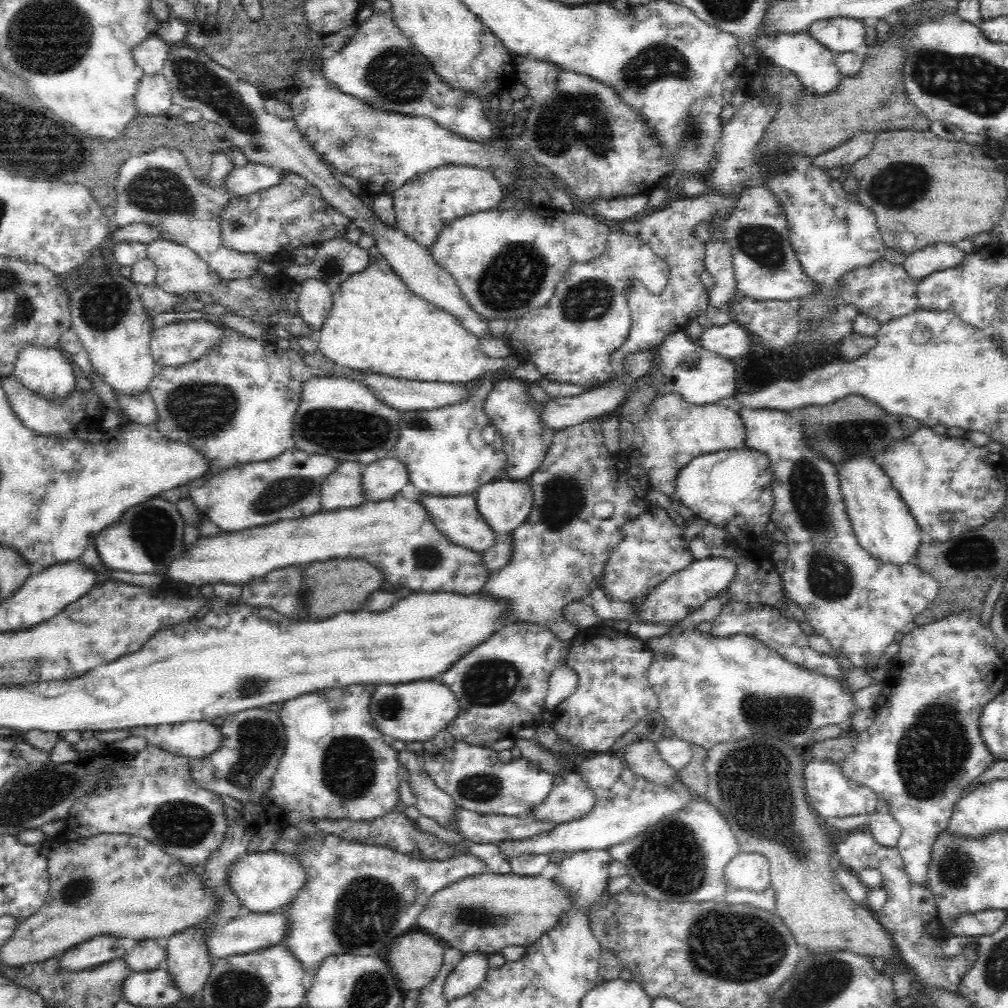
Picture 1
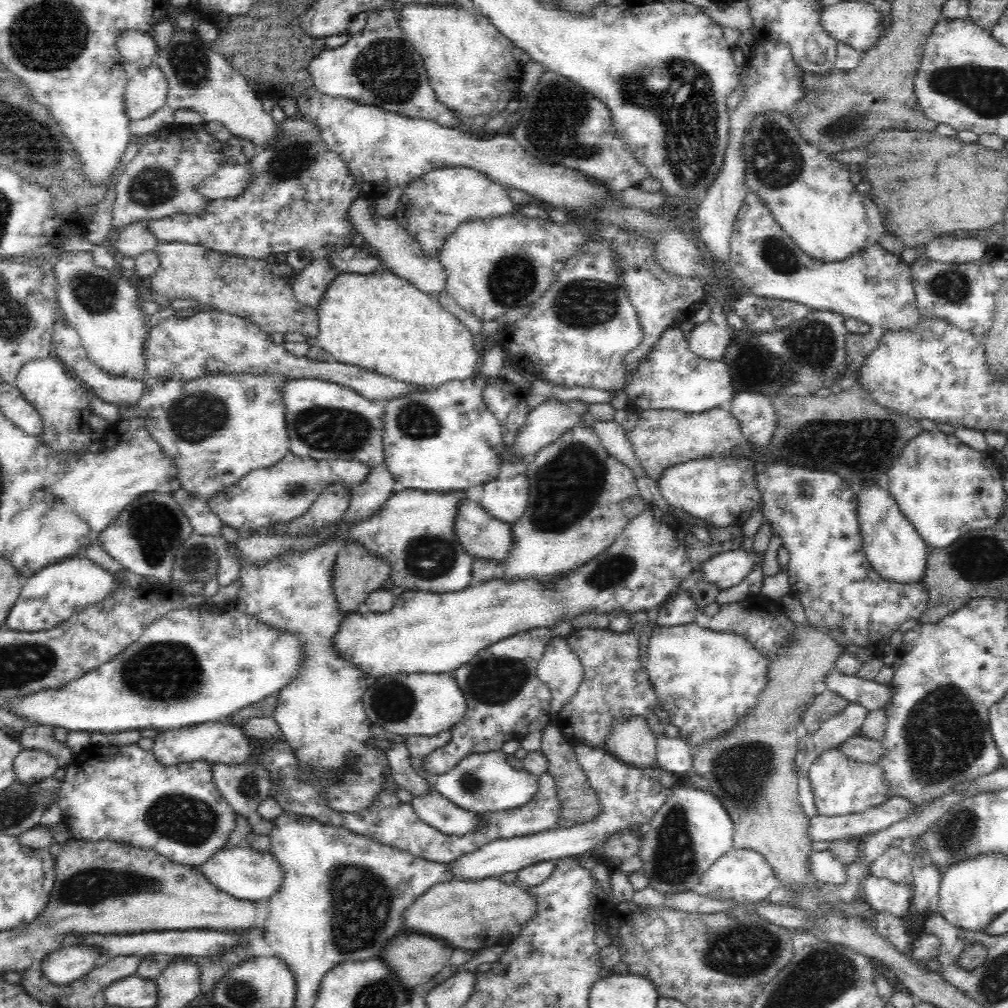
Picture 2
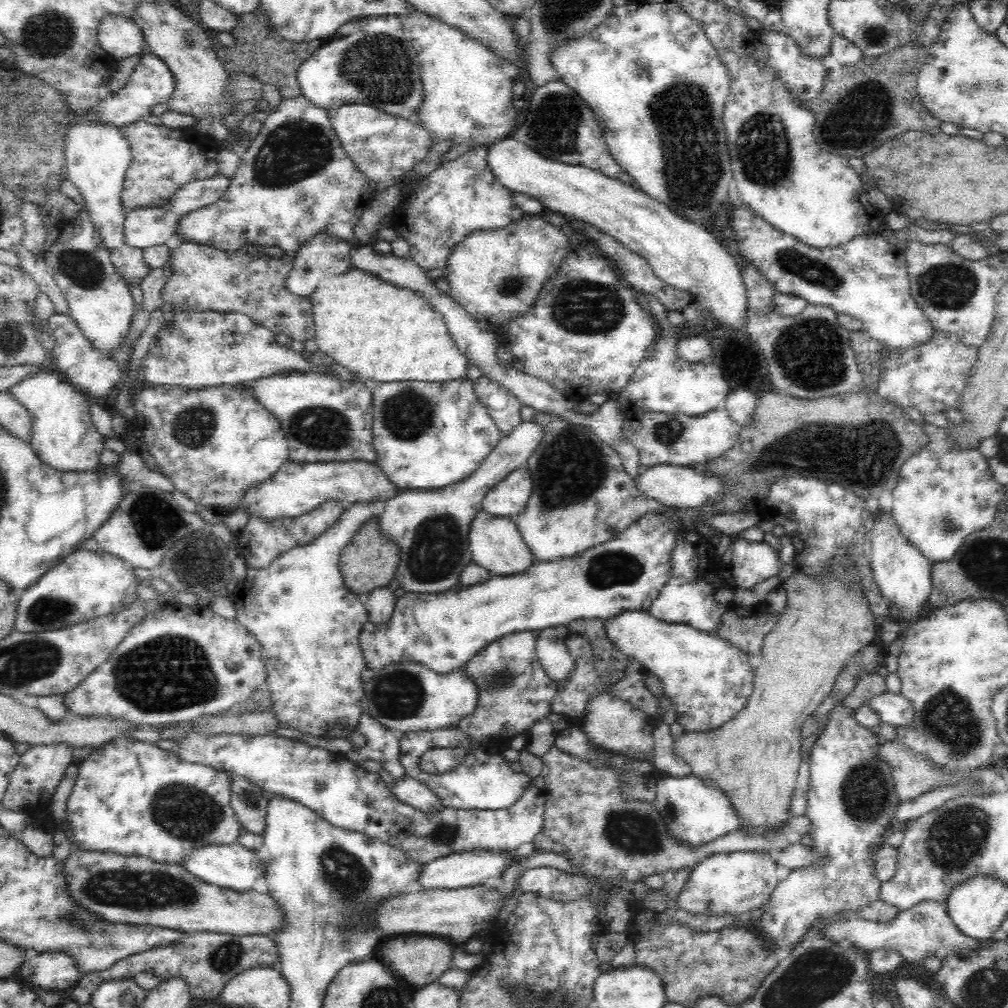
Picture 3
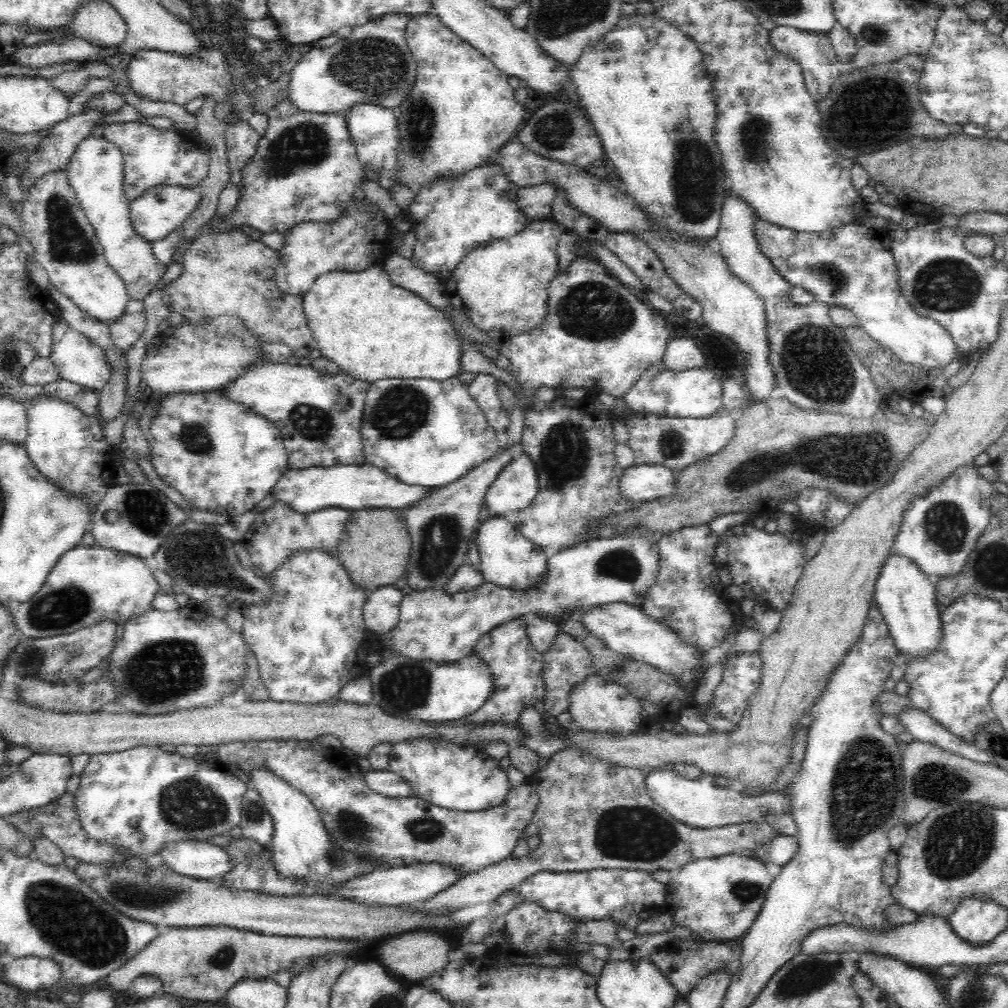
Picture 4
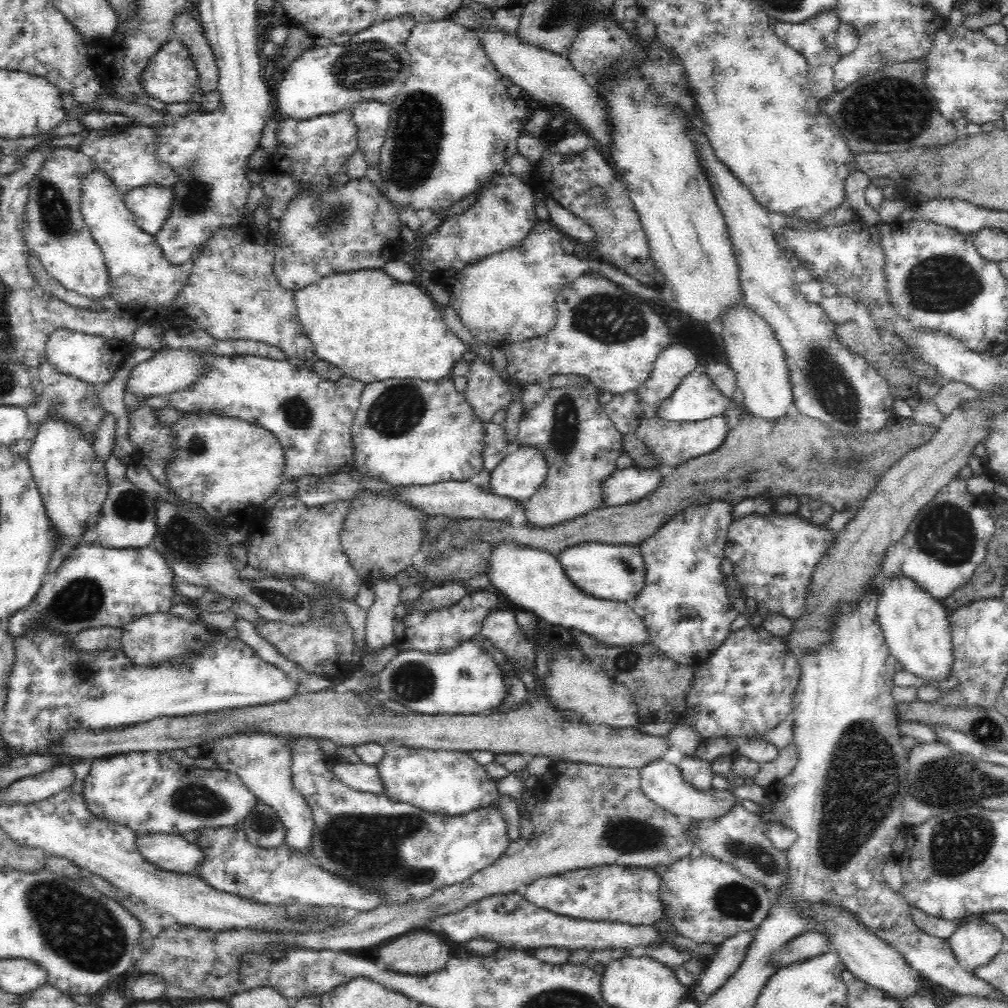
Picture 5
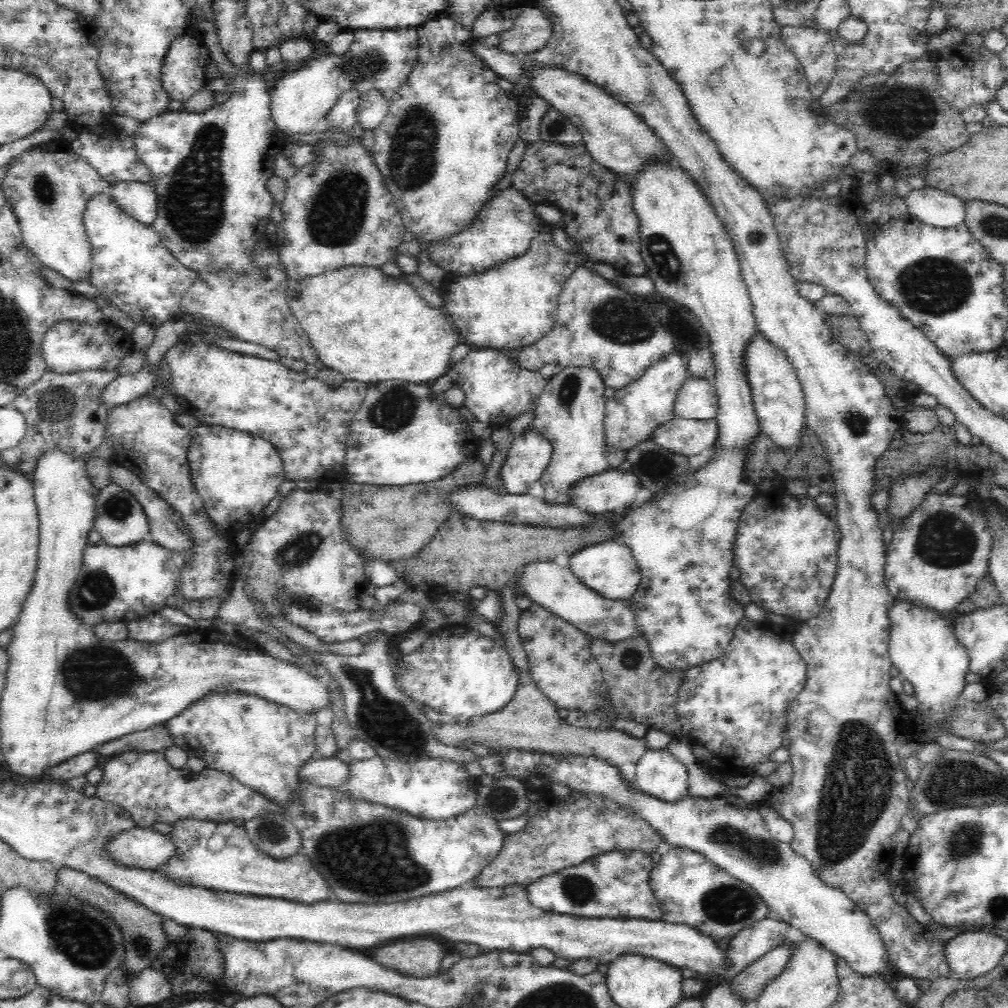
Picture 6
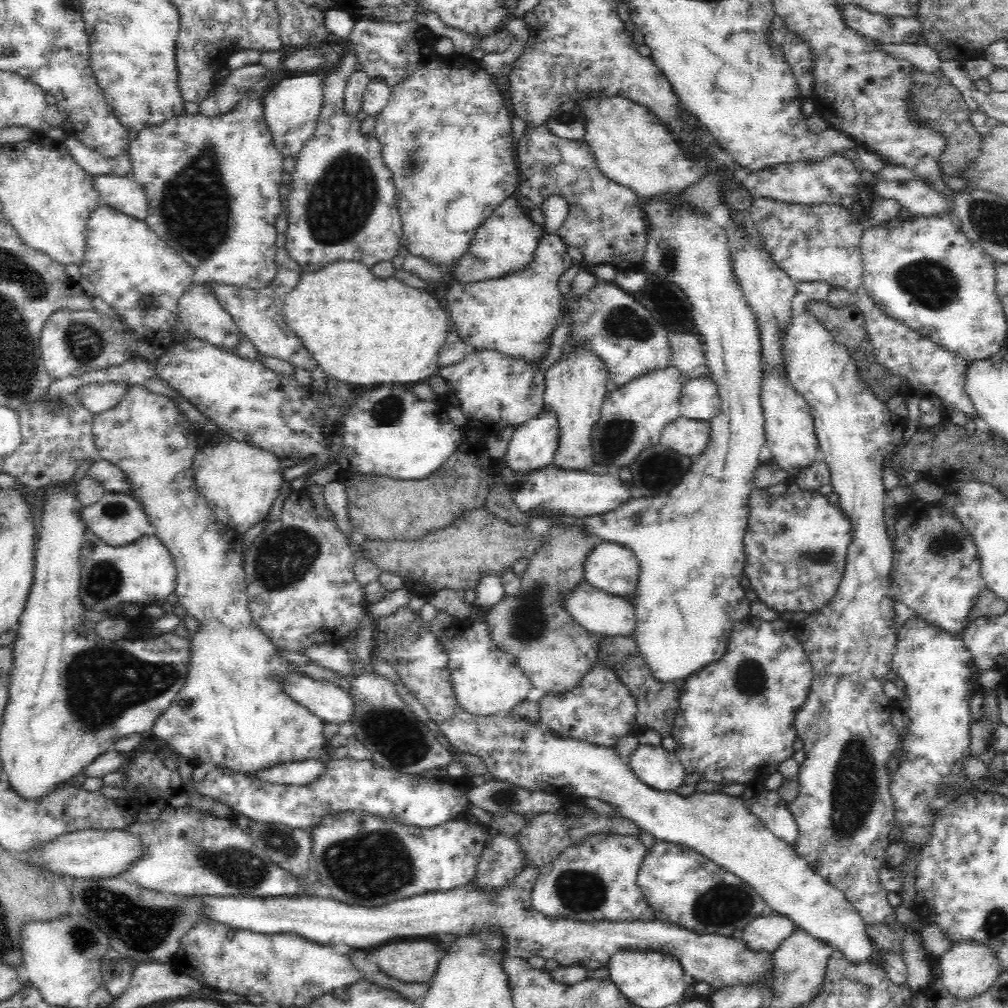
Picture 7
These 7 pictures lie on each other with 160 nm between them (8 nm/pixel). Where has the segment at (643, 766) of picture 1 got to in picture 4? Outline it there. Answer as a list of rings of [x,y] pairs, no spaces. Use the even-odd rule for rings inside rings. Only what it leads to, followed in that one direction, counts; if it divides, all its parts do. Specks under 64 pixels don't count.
[[[597,672],[586,676],[568,696],[568,712],[572,715],[572,725],[582,730],[601,730],[616,734],[630,734],[643,730],[645,715],[641,701],[618,684],[604,680]]]

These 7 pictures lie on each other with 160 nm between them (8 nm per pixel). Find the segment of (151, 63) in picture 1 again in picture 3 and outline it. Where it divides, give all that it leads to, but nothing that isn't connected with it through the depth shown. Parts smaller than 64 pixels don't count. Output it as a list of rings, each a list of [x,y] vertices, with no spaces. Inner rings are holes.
[[[119,14],[102,16],[96,37],[98,37],[98,46],[117,60],[146,52],[140,27],[134,24],[132,18]]]

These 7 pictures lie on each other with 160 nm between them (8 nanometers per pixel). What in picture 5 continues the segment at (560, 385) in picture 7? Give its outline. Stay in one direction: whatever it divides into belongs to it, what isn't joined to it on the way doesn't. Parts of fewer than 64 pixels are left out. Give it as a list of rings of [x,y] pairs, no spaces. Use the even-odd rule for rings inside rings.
[[[582,376],[583,381],[574,384],[565,384],[559,387],[548,388],[540,404],[524,414],[518,424],[518,445],[536,447],[544,453],[548,463],[547,478],[542,487],[525,501],[525,516],[528,524],[533,526],[556,526],[560,522],[572,520],[582,516],[590,510],[604,507],[602,501],[603,481],[608,479],[617,470],[617,460],[620,455],[624,455],[624,438],[614,427],[612,420],[605,414],[604,406],[598,402],[599,388],[589,382],[586,376]]]

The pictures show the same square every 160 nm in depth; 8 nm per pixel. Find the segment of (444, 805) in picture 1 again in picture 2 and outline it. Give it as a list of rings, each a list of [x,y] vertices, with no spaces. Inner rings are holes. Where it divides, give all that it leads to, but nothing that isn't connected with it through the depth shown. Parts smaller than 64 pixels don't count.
[[[399,738],[389,739],[391,746],[382,749],[382,751],[384,751],[386,763],[388,763],[389,771],[397,786],[403,788],[406,792],[410,792],[412,796],[418,796],[418,794],[424,794],[426,790],[430,790],[426,780],[412,770],[409,761],[410,755],[408,755],[404,740]]]

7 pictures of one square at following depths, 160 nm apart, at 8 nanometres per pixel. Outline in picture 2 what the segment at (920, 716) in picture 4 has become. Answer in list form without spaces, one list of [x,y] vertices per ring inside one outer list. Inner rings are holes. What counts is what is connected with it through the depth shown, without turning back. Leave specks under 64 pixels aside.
[[[834,669],[826,679],[827,690],[839,694],[849,703],[858,703],[868,712],[884,711],[893,701],[889,686],[864,680],[858,675],[846,676]]]

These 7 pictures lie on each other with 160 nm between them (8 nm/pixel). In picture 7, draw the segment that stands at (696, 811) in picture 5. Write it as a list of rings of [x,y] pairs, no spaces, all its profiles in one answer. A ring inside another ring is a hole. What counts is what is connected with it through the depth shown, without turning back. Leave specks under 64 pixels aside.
[[[640,744],[626,761],[638,780],[650,788],[674,792],[678,786],[683,785],[686,773],[682,763],[678,761],[676,753],[661,745]]]

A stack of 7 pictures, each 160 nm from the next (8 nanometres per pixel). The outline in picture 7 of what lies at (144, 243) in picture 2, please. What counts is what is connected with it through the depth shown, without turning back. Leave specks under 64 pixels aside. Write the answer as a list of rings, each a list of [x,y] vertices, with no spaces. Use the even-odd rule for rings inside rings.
[[[93,176],[92,187],[98,193],[99,207],[108,206],[135,219],[146,218],[148,206],[144,189],[131,176]]]

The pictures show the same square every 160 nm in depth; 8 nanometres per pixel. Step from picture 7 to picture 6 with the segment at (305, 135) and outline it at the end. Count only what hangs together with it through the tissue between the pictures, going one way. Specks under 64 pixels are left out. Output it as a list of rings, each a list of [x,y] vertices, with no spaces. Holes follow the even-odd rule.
[[[417,27],[374,30],[358,28],[351,32],[353,43],[344,56],[335,56],[333,52],[315,56],[304,62],[300,70],[294,70],[273,85],[270,92],[270,116],[284,138],[318,131],[321,122],[344,90],[355,88],[364,94],[375,88],[391,95],[418,66],[417,50],[422,44],[419,42]]]

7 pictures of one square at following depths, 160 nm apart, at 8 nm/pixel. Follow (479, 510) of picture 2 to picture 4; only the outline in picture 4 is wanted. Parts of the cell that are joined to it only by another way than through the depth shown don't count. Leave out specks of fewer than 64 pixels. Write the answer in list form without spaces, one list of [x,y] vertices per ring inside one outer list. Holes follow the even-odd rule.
[[[500,516],[488,519],[479,526],[478,552],[481,562],[479,572],[483,579],[500,588],[516,589],[527,593],[541,585],[548,572],[548,558],[545,555],[545,549],[534,545],[516,526],[511,527]]]

